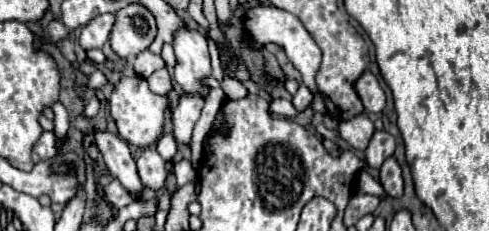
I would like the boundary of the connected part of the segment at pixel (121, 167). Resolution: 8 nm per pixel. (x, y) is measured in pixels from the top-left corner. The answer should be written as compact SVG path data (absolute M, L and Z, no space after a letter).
M93 131L93 137L99 151L103 153L105 165L111 171L111 175L117 177L127 191L139 195L143 191L143 185L139 181L135 159L131 157L129 145L119 135L109 131Z

